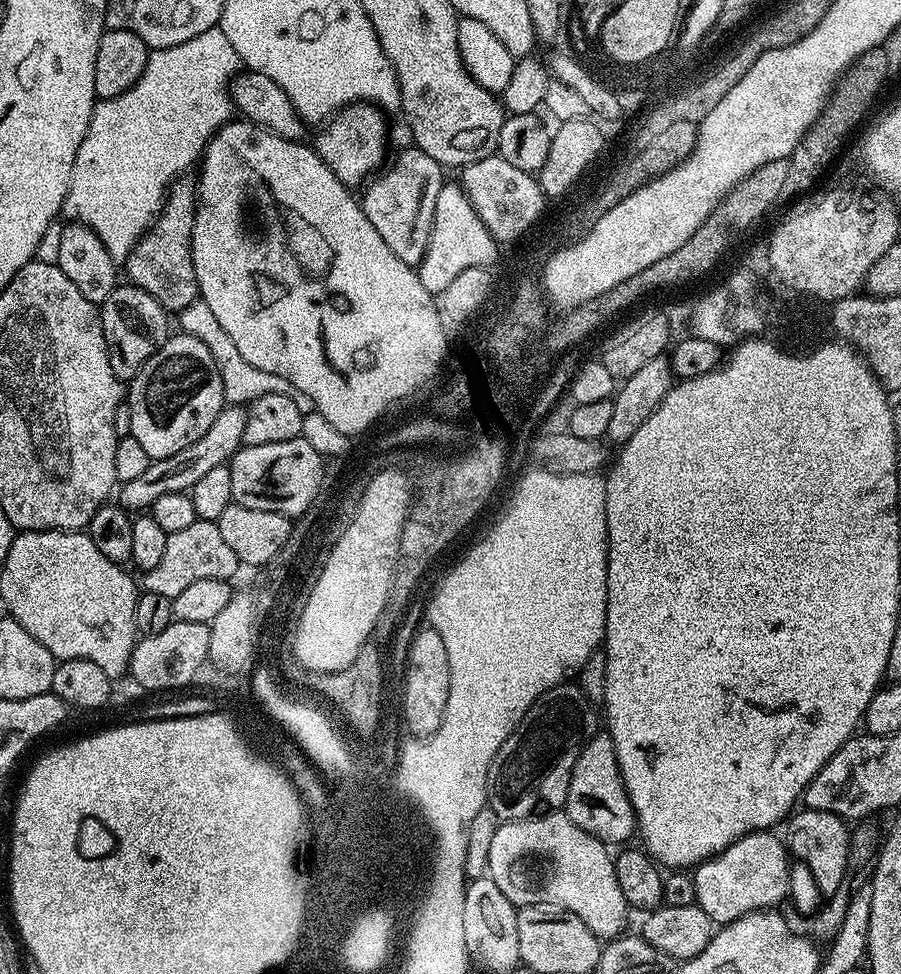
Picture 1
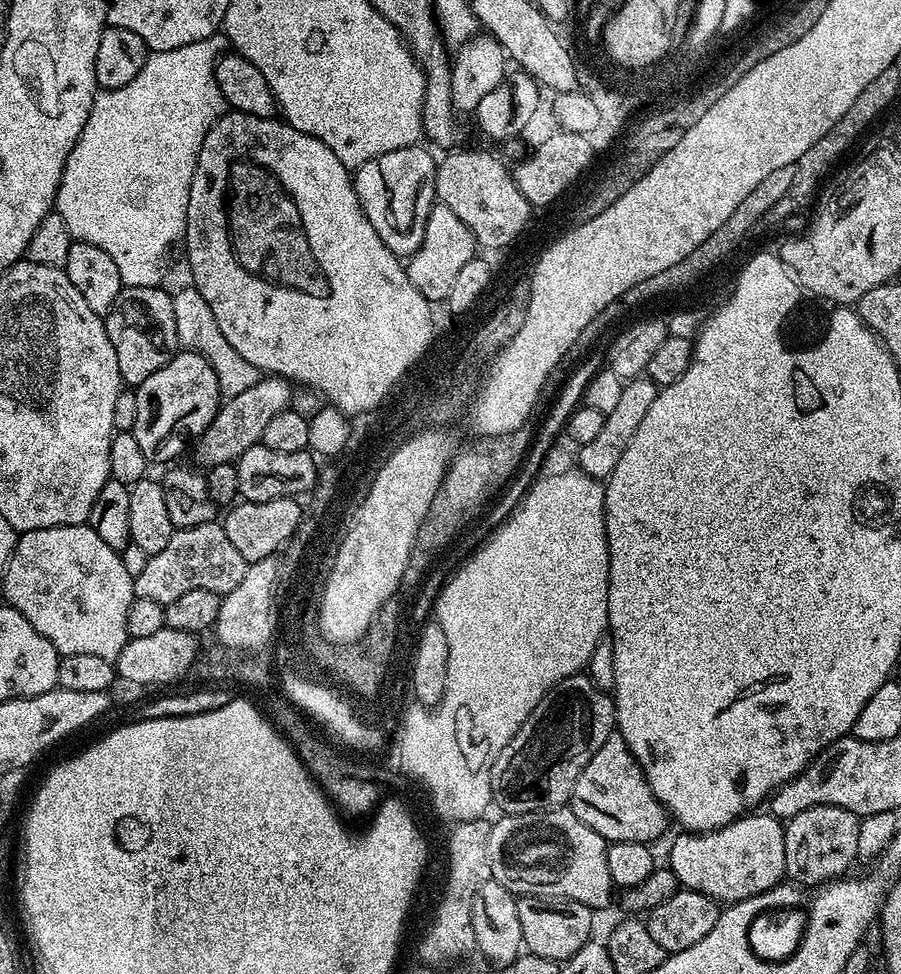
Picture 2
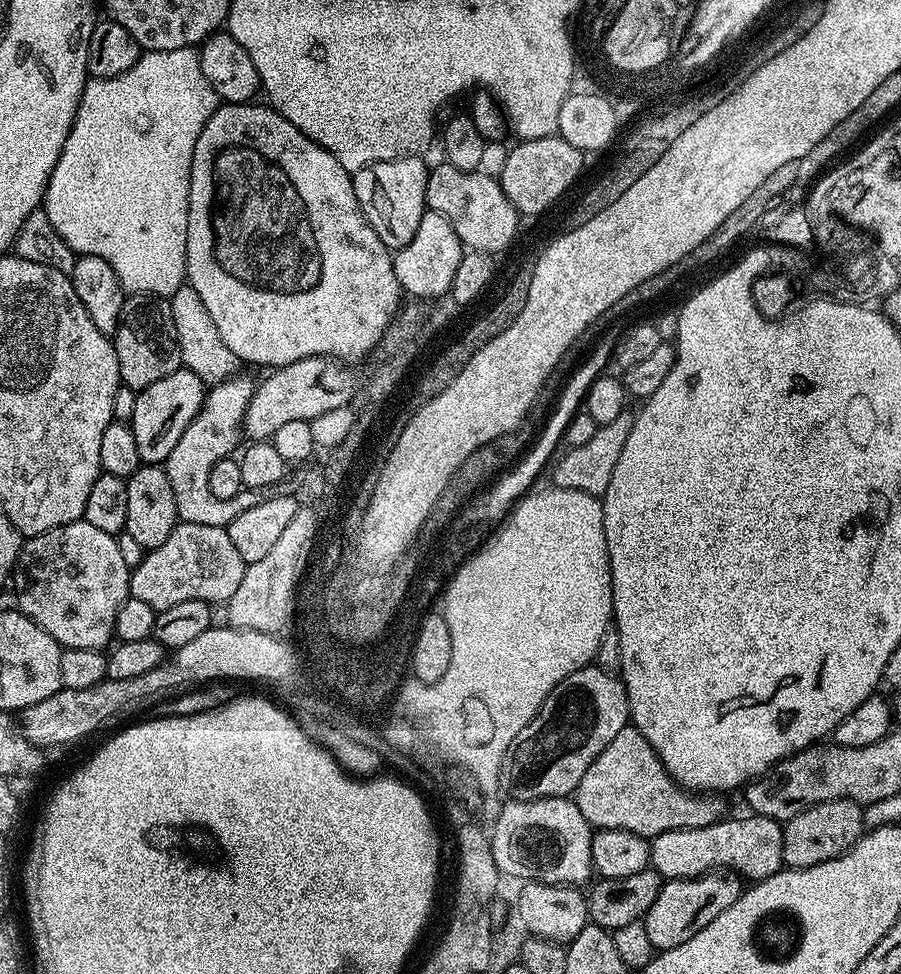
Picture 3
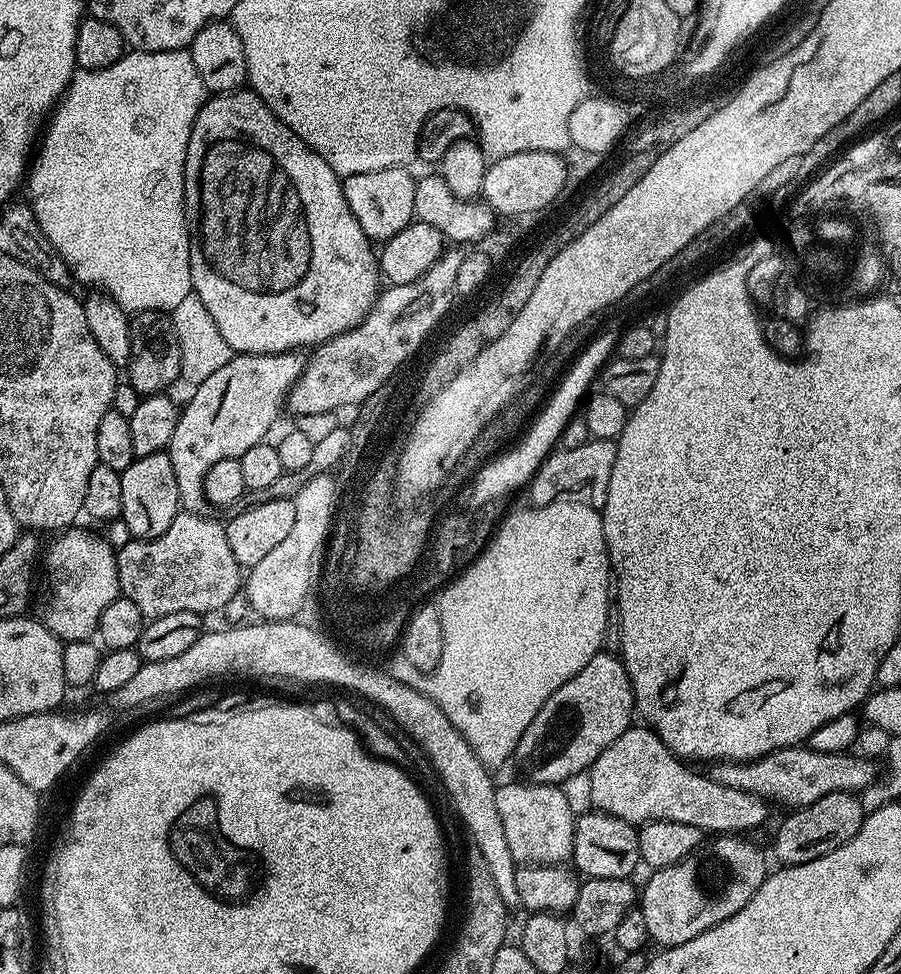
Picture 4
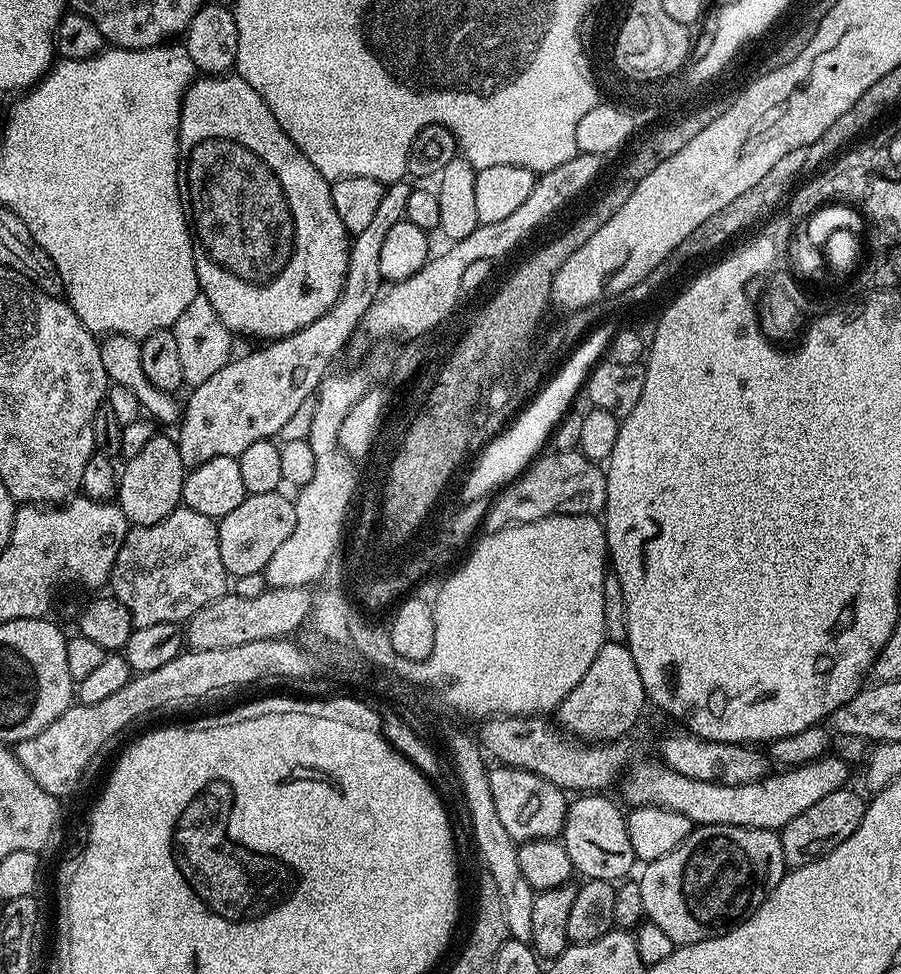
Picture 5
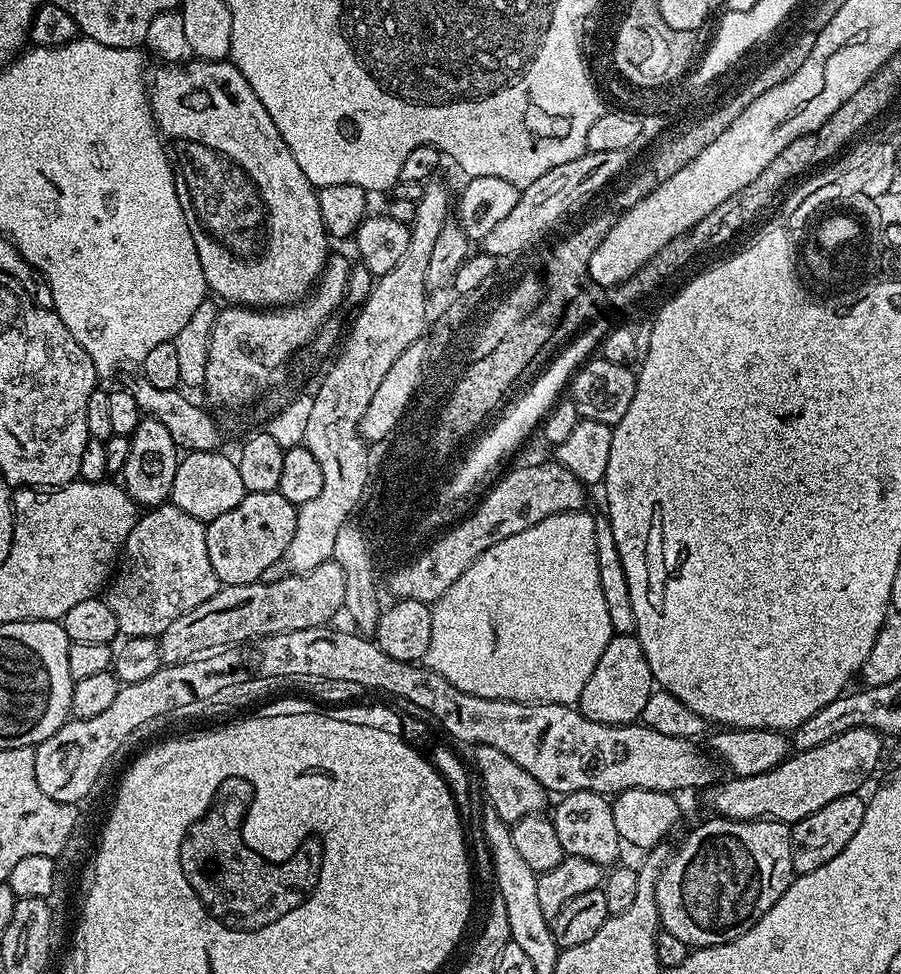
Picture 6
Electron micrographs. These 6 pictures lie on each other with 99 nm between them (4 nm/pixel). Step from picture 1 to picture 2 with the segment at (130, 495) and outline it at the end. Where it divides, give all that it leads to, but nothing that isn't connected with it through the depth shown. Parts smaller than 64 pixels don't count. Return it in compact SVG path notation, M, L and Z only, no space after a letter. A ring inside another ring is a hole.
M272 374L250 386L250 390L227 397L216 409L216 416L210 422L208 429L195 441L197 460L195 463L201 469L207 470L219 464L231 464L239 460L242 454L246 454L246 450L250 450L250 446L263 441L264 430L270 418L285 411L291 405L293 395L293 385Z

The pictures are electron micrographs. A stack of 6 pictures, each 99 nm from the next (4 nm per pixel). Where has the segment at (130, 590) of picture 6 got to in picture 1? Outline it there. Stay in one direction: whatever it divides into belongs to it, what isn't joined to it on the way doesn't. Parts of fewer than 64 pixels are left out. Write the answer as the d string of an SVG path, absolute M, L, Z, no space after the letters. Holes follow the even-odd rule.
M196 519L186 526L186 530L170 532L166 538L166 547L162 558L154 566L154 570L143 573L143 591L150 594L163 594L165 598L178 598L182 590L186 590L201 578L218 578L231 581L236 571L241 571L242 565L238 554L230 550L230 545L222 539L221 532L214 520Z

